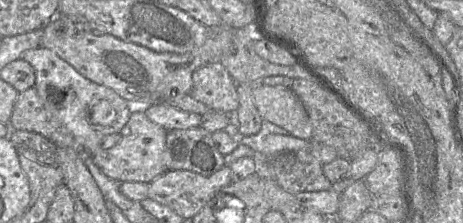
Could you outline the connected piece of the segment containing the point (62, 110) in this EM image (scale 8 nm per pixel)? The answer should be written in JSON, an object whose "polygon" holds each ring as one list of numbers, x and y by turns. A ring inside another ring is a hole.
{"polygon":[[43,46,30,49,22,54,21,59,27,61,35,70,34,87,45,108,72,133,83,155,98,152,104,138,112,134,119,134,129,121,132,112,128,101,114,90,85,78,50,49],[98,99,110,101,115,109,115,118,109,124,94,125,85,118,85,111,90,102]]}

